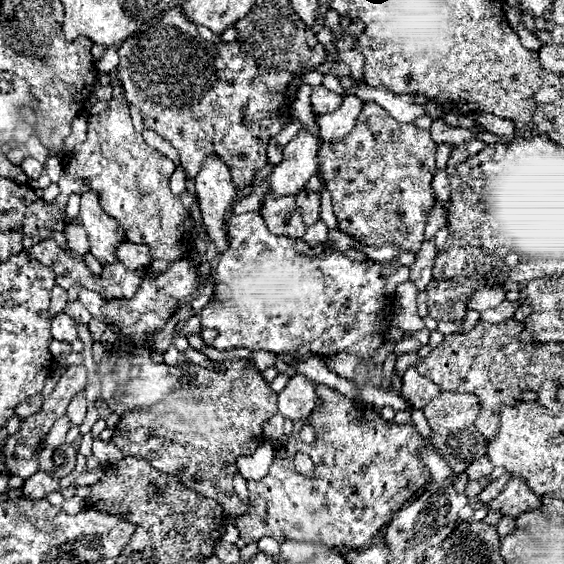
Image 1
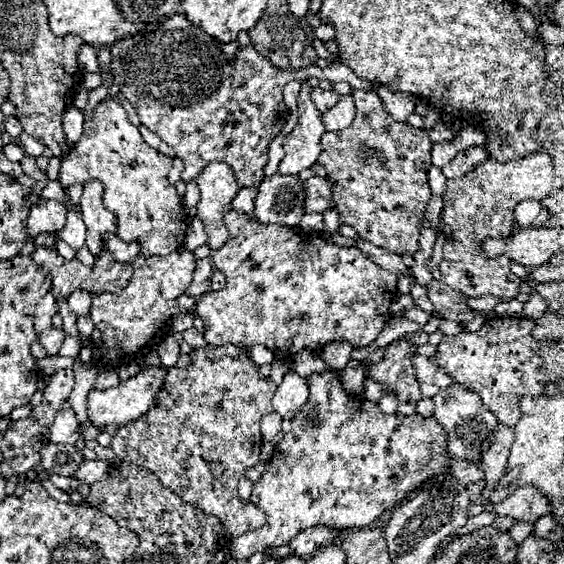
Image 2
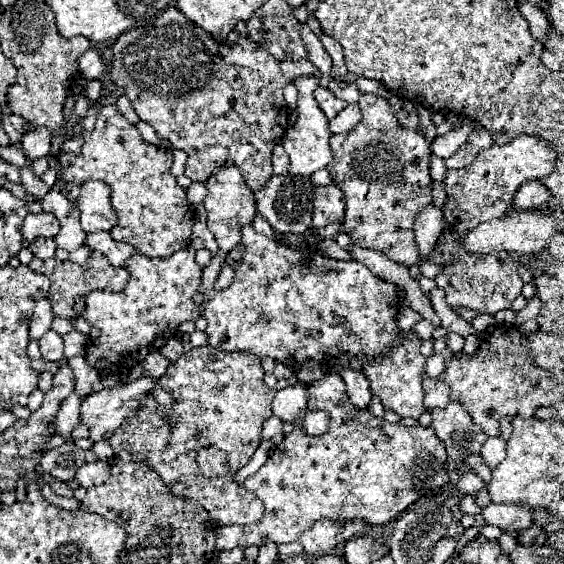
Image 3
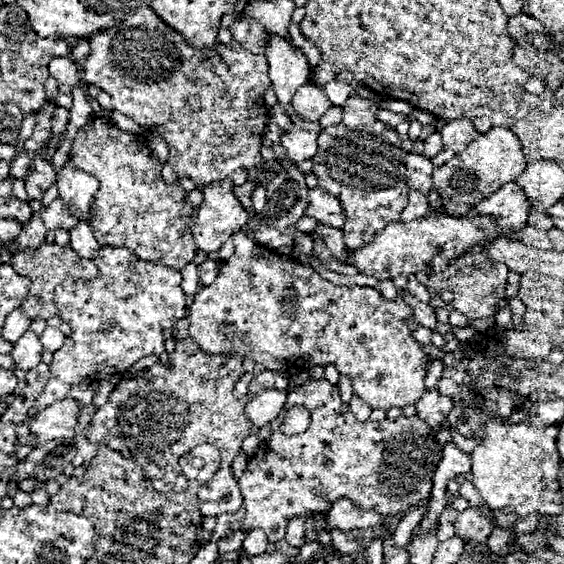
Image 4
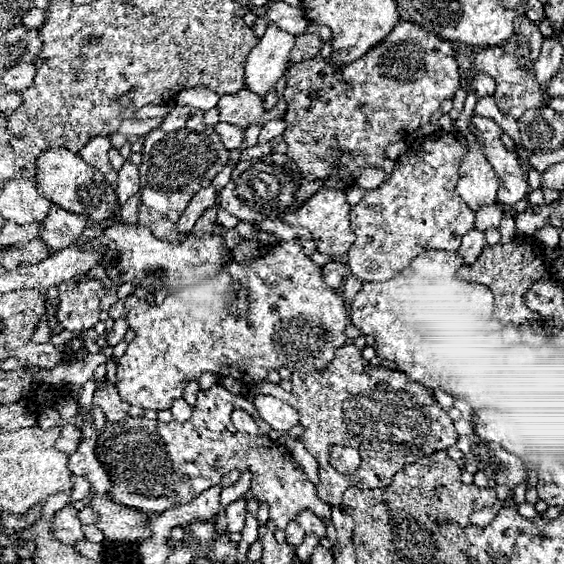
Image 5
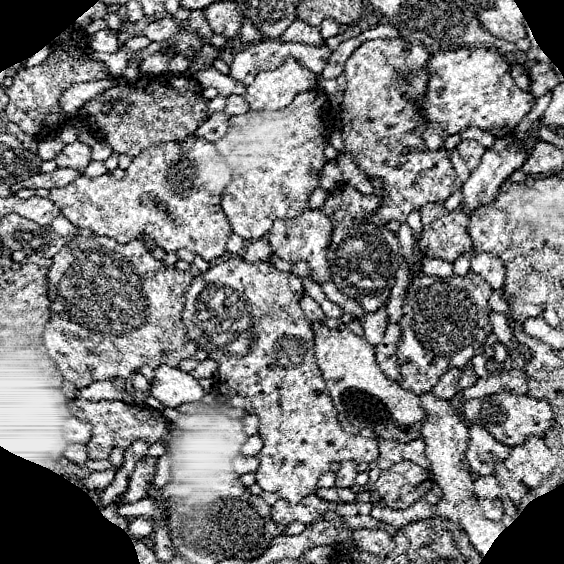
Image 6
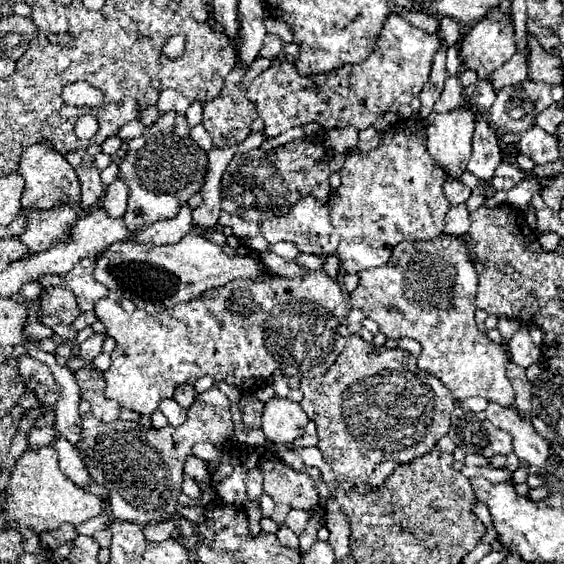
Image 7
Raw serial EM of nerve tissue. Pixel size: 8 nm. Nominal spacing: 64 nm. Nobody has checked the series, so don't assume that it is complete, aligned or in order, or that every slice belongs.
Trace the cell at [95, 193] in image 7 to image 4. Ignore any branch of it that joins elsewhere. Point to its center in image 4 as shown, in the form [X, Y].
[456, 134]

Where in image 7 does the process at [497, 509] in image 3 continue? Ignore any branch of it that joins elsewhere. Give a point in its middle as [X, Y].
[84, 551]

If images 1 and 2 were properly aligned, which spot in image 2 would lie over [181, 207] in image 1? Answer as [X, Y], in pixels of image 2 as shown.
[175, 202]

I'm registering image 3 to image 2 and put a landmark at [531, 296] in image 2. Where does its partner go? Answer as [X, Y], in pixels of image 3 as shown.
[527, 298]

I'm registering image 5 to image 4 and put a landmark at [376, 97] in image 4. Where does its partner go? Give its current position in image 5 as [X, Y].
[170, 102]

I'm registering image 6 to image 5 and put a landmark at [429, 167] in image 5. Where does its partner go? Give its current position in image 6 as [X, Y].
[303, 123]

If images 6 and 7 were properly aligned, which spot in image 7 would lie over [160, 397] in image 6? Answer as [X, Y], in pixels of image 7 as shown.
[282, 434]

